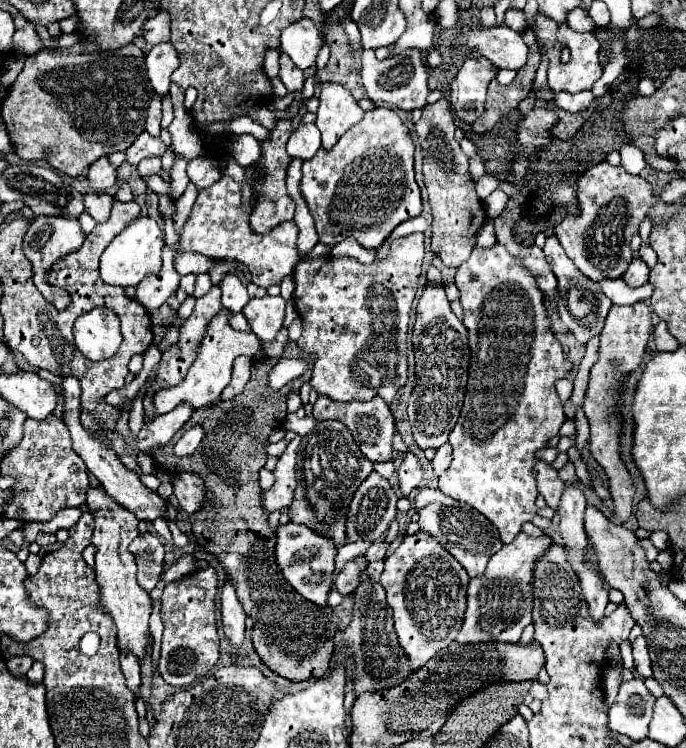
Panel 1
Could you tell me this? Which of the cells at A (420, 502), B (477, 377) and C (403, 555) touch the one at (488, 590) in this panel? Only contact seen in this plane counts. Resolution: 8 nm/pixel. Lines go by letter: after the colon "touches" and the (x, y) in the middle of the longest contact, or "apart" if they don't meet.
A: touches (487, 562)
B: touches (513, 539)
C: touches (465, 609)

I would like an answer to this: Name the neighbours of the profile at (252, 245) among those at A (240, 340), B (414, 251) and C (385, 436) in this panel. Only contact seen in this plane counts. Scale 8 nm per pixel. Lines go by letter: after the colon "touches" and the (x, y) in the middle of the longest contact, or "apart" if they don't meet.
A: apart
B: touches (294, 266)
C: apart

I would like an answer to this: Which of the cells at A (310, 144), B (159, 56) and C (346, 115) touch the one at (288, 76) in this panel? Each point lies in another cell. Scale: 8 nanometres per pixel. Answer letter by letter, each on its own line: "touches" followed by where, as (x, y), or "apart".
A: apart
B: apart
C: apart

